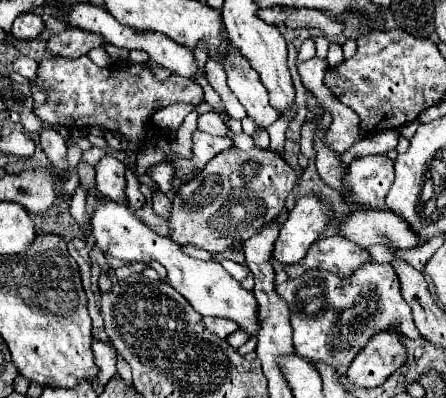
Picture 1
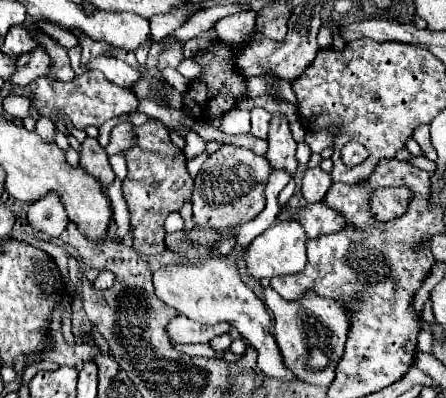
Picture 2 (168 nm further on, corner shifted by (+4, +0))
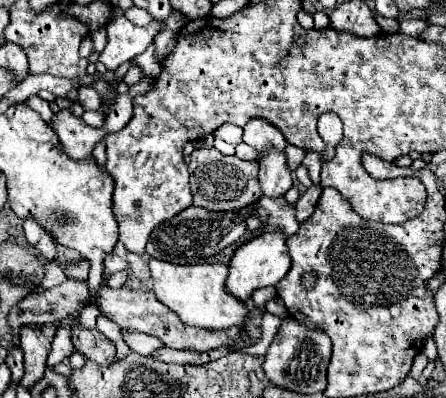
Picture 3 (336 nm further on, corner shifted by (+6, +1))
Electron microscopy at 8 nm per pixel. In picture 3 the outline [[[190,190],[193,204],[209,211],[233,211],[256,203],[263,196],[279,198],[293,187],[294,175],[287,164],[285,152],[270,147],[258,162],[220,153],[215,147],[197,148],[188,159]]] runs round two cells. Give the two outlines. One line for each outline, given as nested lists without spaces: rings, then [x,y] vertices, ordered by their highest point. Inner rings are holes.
[[[214,146],[195,149],[187,162],[193,204],[198,207],[209,211],[233,211],[256,203],[263,197],[258,180],[258,162],[242,161],[236,156],[223,155]]]
[[[270,147],[261,154],[258,180],[263,196],[279,198],[286,195],[293,187],[293,178],[285,152]]]

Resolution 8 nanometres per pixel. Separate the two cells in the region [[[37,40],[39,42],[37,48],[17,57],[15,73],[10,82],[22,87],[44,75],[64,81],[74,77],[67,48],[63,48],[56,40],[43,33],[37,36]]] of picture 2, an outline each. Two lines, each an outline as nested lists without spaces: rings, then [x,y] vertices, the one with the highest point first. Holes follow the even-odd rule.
[[[43,33],[37,36],[37,40],[39,45],[42,45],[42,47],[45,48],[52,60],[49,76],[54,76],[54,78],[64,81],[74,77],[75,73],[70,65],[71,62],[70,58],[68,58],[67,48],[63,48],[56,42],[56,40],[52,40],[49,36],[46,36],[46,34]]]
[[[38,45],[33,51],[17,57],[15,61],[15,73],[11,77],[11,83],[18,86],[27,86],[38,77],[49,75],[52,60],[42,45]]]

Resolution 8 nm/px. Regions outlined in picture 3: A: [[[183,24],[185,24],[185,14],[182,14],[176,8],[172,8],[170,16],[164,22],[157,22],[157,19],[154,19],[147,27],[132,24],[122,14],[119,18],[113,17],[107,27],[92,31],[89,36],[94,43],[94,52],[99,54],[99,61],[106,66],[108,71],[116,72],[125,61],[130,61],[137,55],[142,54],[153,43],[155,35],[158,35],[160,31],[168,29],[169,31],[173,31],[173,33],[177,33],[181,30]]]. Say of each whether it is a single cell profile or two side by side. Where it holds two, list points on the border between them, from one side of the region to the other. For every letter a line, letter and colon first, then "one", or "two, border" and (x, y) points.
A: two, border (106, 27), (107, 43), (99, 54)

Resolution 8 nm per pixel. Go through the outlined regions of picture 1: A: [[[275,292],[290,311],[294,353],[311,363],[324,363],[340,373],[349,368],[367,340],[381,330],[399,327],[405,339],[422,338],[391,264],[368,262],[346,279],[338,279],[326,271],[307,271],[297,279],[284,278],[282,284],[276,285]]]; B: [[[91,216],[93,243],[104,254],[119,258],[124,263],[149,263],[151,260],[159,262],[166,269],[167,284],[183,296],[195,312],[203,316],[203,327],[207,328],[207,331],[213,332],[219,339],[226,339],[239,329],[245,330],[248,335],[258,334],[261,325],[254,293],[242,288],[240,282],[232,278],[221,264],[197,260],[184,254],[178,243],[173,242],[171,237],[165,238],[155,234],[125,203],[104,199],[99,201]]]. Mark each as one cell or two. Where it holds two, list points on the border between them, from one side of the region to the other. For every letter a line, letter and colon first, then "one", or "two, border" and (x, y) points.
A: one
B: two, border (203, 317), (219, 316), (229, 318), (239, 328)

